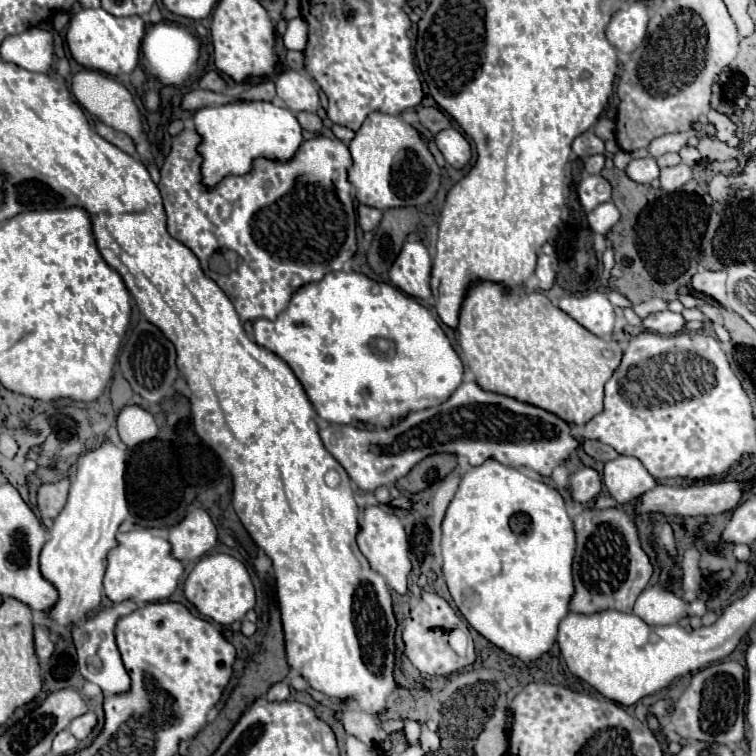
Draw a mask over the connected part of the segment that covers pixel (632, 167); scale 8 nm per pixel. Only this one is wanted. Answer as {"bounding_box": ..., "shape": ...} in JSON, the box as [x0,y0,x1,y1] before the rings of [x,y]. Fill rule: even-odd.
{"bounding_box":[625,157,659,185],"shape":[[[647,157],[647,159],[631,159],[631,163],[627,165],[625,173],[627,173],[629,179],[647,185],[653,179],[659,177],[659,167],[657,167],[657,163],[655,163],[653,157]]]}

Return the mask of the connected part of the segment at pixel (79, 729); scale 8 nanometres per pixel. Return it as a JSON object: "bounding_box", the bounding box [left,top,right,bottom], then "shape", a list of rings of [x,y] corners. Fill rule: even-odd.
{"bounding_box":[69,711,97,741],"shape":[[[87,711],[87,713],[75,717],[75,719],[69,723],[69,731],[71,731],[79,741],[83,741],[83,739],[87,739],[87,735],[93,731],[95,723],[97,723],[95,713],[93,713],[93,711]]]}

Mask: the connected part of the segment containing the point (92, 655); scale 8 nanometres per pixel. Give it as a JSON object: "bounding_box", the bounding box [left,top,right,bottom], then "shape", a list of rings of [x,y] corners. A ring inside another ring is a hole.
{"bounding_box":[71,601,137,693],"shape":[[[123,601],[109,609],[101,609],[97,615],[85,619],[83,627],[71,627],[71,635],[73,635],[75,647],[77,647],[77,663],[79,663],[81,675],[87,681],[99,685],[103,689],[103,693],[123,693],[125,689],[129,689],[129,675],[125,673],[125,667],[121,665],[121,655],[117,653],[113,629],[115,629],[117,617],[133,613],[135,609],[137,609],[137,603]]]}

